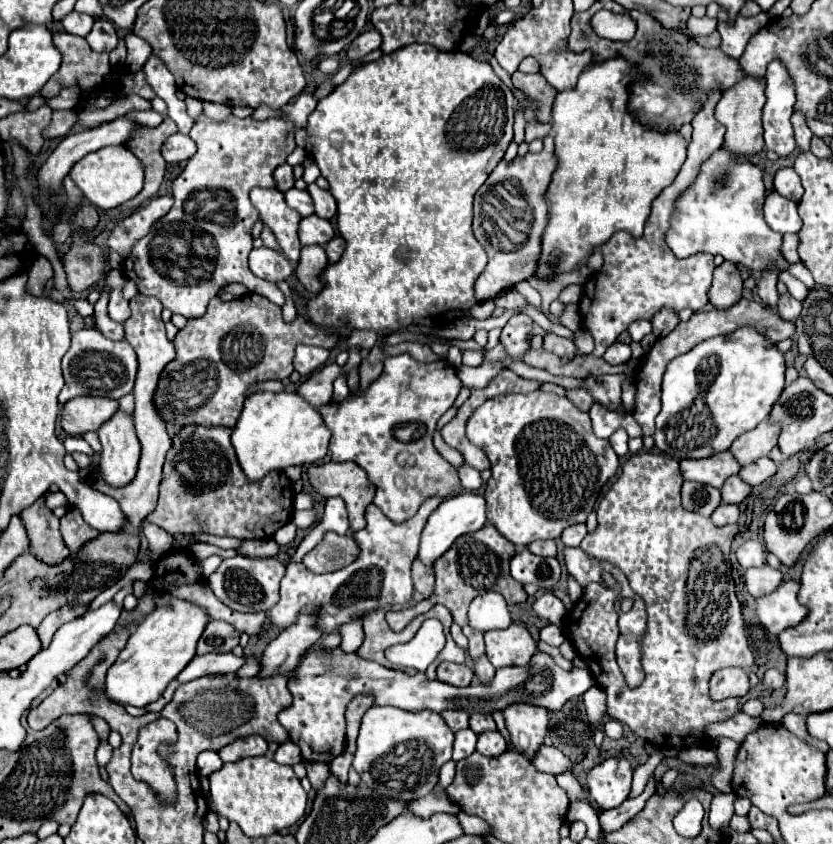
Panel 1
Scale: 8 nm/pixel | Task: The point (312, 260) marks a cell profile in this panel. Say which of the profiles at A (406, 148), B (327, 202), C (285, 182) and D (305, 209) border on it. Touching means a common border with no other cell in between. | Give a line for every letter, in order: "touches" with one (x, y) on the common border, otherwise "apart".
A: touches (322, 280)
B: apart
C: apart
D: apart

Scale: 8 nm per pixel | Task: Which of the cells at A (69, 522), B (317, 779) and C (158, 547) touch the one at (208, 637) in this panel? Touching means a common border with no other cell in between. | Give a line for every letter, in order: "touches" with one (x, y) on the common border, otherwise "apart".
A: apart
B: apart
C: apart

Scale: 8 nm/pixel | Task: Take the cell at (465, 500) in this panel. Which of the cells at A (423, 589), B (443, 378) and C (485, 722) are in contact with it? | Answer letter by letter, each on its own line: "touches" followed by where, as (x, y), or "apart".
A: touches (423, 562)
B: touches (453, 495)
C: apart

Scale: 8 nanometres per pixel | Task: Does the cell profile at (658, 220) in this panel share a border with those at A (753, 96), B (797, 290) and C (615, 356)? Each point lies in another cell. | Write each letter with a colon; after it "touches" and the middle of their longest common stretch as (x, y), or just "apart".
A: touches (719, 121)
B: apart
C: touches (608, 347)

